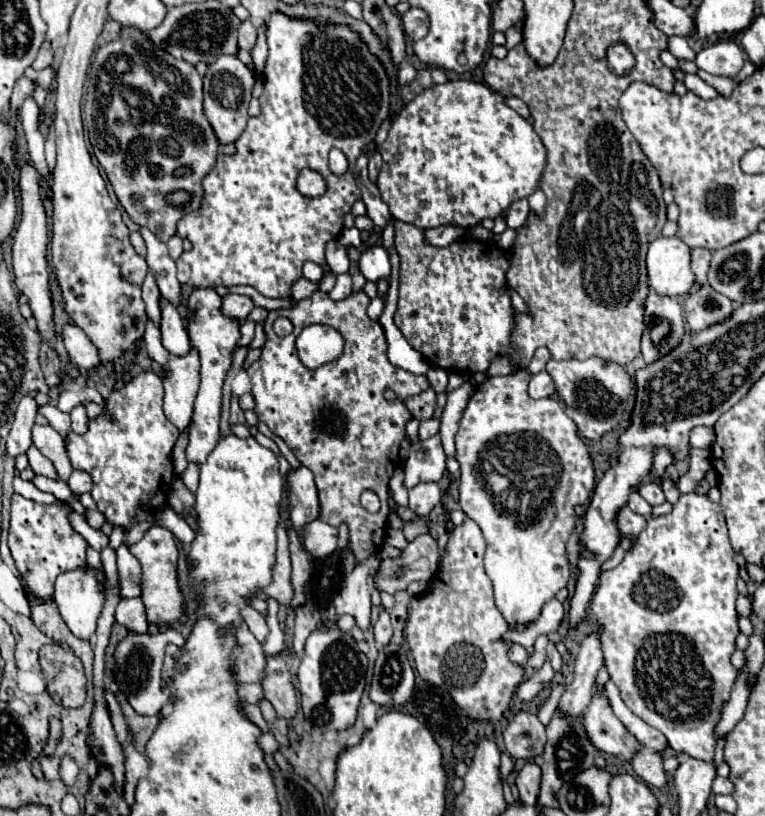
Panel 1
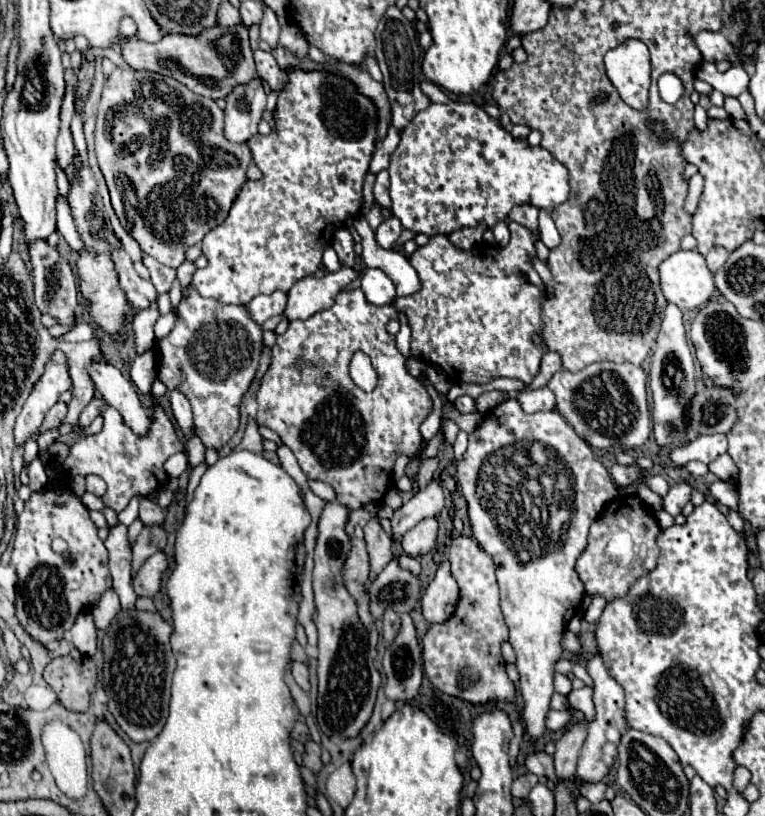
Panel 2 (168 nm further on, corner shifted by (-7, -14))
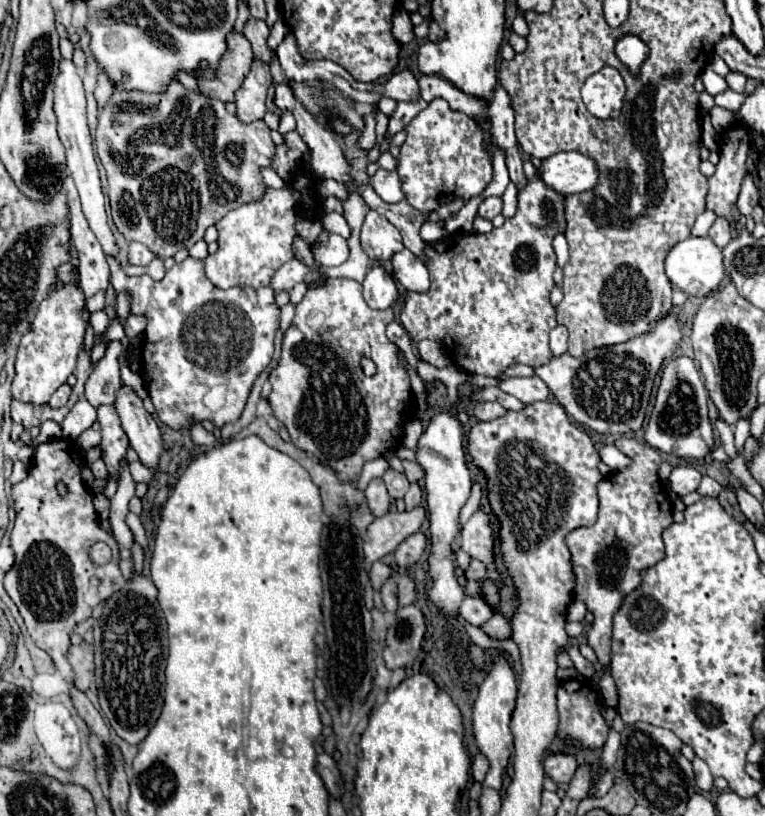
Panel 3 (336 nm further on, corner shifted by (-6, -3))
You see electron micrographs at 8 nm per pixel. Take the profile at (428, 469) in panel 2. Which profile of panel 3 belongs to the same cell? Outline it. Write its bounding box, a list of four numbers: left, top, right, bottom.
[405,482,423,510]

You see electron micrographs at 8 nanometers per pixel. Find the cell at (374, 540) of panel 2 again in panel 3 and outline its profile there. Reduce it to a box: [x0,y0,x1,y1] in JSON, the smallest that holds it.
[365,478,391,518]

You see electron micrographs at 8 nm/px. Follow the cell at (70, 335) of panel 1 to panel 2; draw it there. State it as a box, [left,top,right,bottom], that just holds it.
[88,363,150,435]

